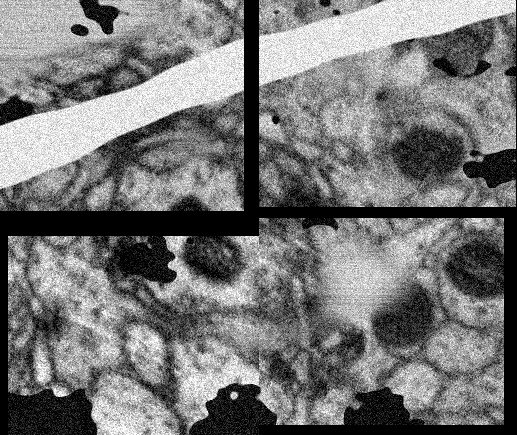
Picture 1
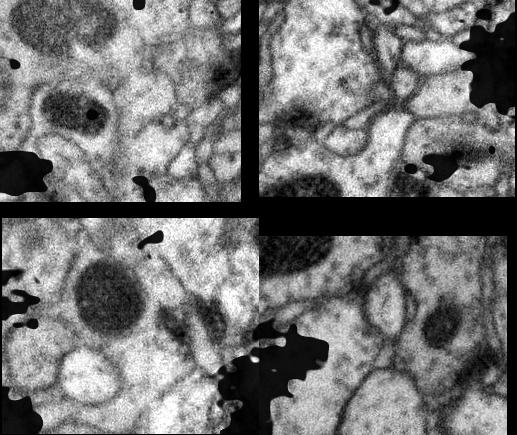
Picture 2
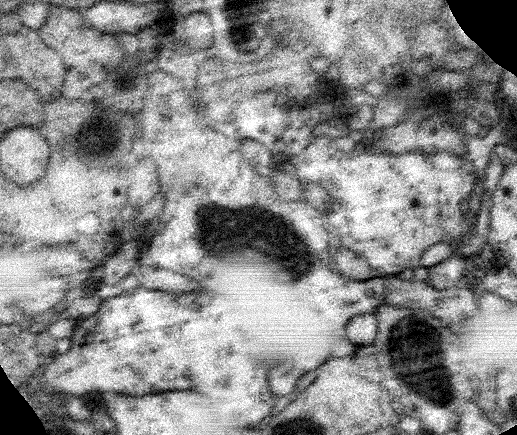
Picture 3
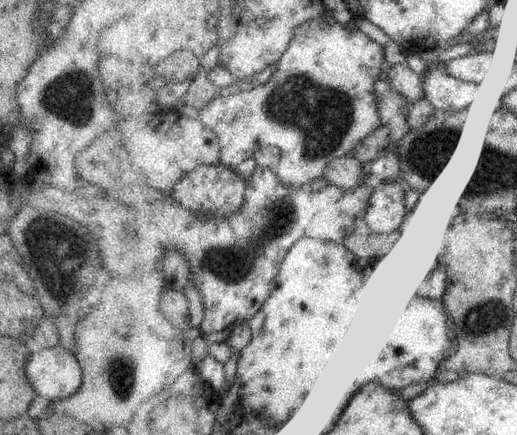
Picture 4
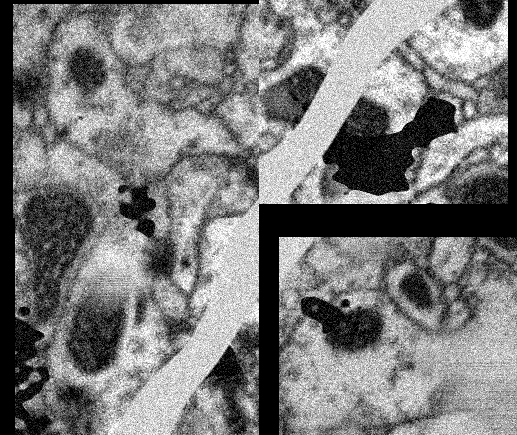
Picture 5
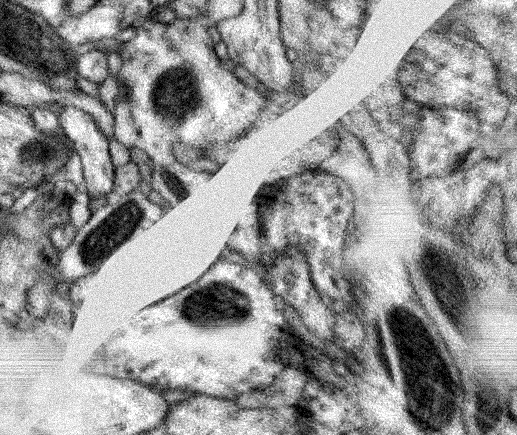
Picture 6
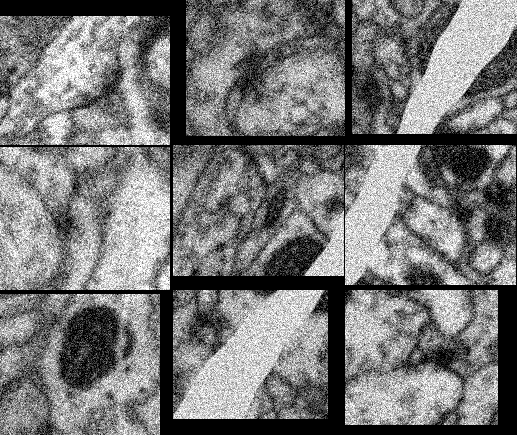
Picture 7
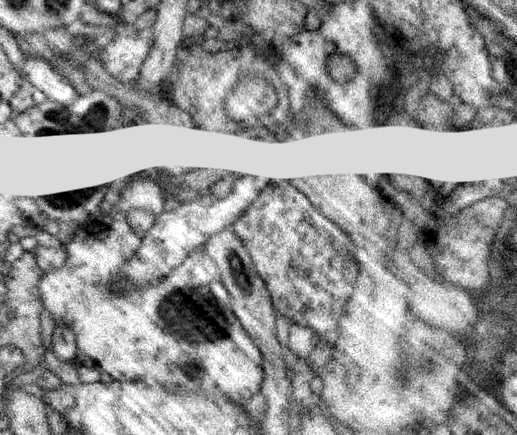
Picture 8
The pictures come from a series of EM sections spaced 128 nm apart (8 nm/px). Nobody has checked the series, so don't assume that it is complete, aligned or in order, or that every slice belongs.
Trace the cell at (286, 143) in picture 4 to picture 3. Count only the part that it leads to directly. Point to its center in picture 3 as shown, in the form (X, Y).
(391, 210)

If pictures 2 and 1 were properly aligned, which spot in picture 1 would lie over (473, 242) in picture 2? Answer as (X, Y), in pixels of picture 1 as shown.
(42, 261)

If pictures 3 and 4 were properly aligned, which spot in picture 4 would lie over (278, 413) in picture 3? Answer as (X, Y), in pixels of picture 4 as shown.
(446, 320)

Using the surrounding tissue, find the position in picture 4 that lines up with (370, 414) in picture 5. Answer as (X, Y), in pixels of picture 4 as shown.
(371, 382)

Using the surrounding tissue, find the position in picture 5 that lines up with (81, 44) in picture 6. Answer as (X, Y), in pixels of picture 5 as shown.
(456, 81)

